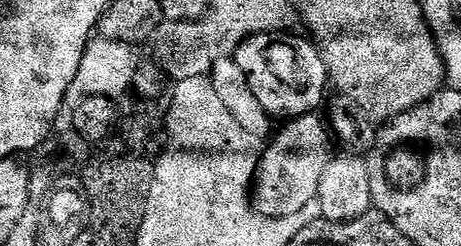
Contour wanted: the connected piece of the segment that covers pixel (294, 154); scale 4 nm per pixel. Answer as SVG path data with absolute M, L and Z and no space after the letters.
M312 112L287 120L283 124L286 126L273 134L271 145L263 152L252 186L252 204L265 217L296 215L296 211L304 211L304 207L317 198L320 175L324 175L324 167L332 159L332 134L327 122L318 116Z

